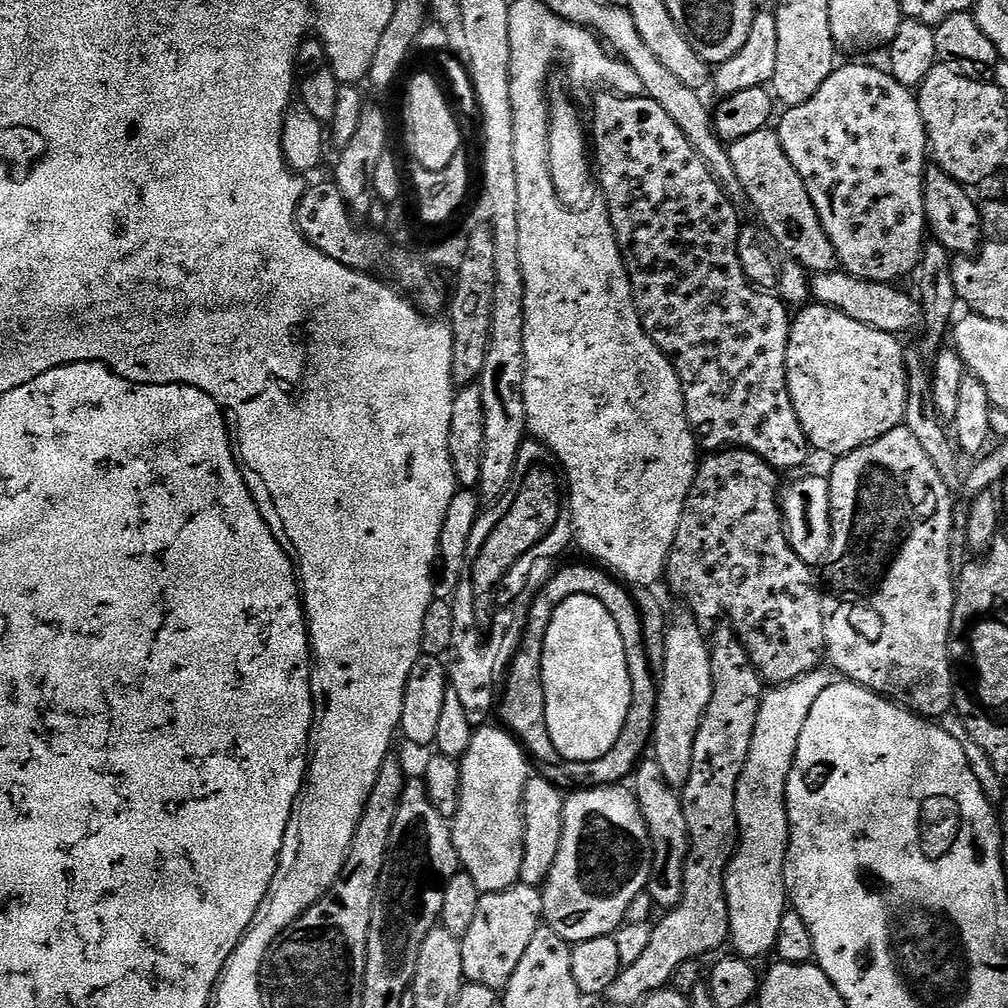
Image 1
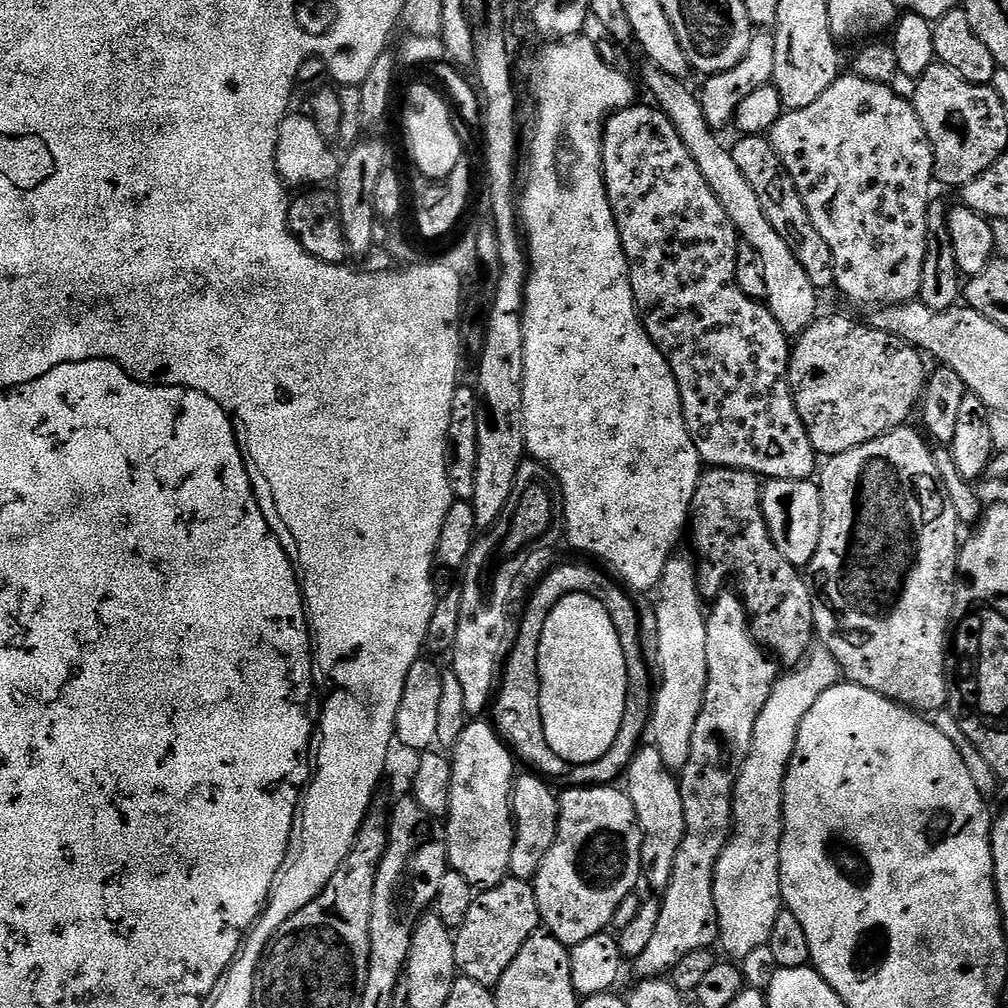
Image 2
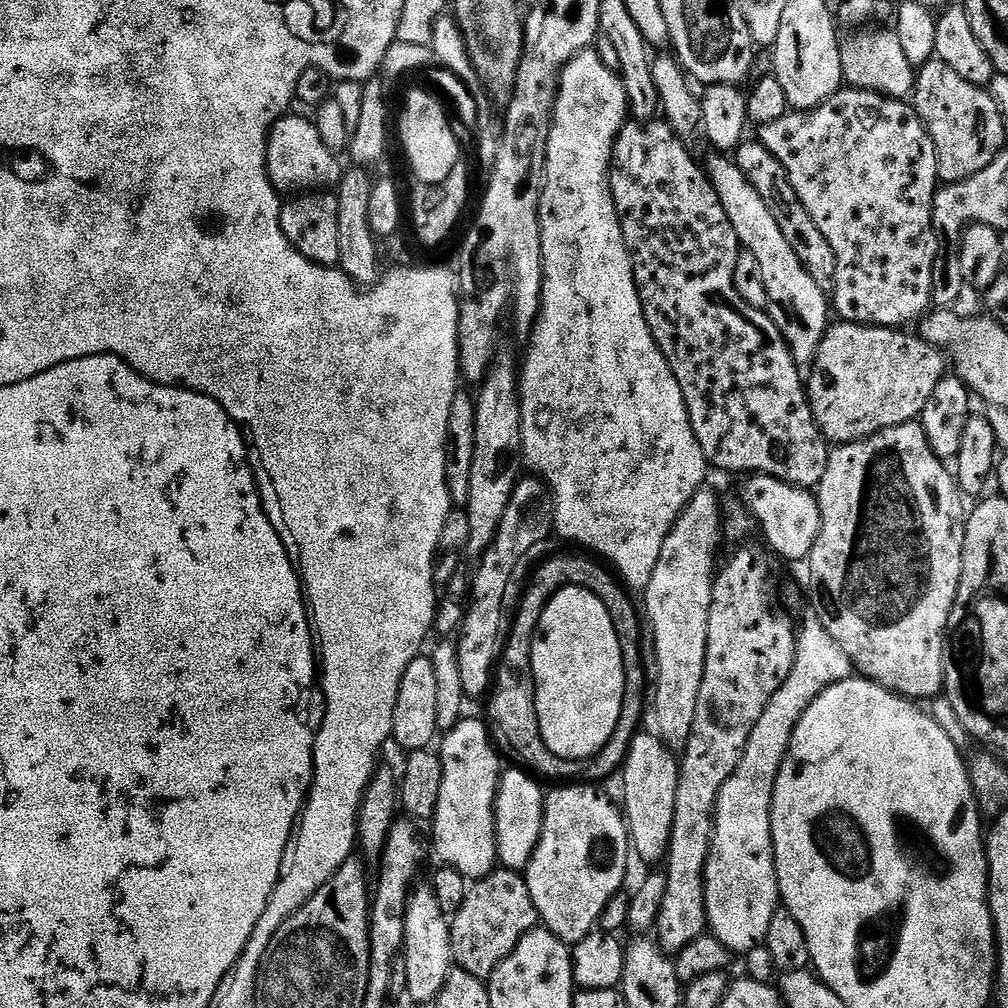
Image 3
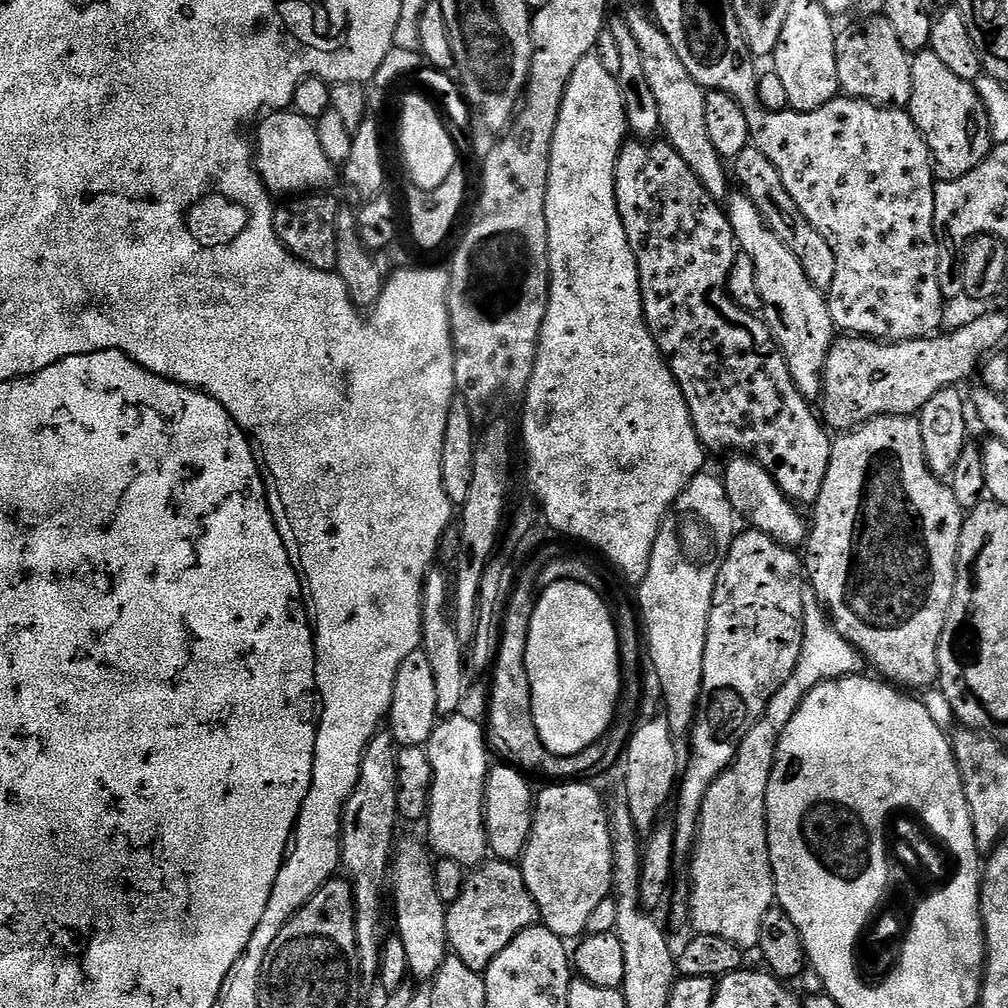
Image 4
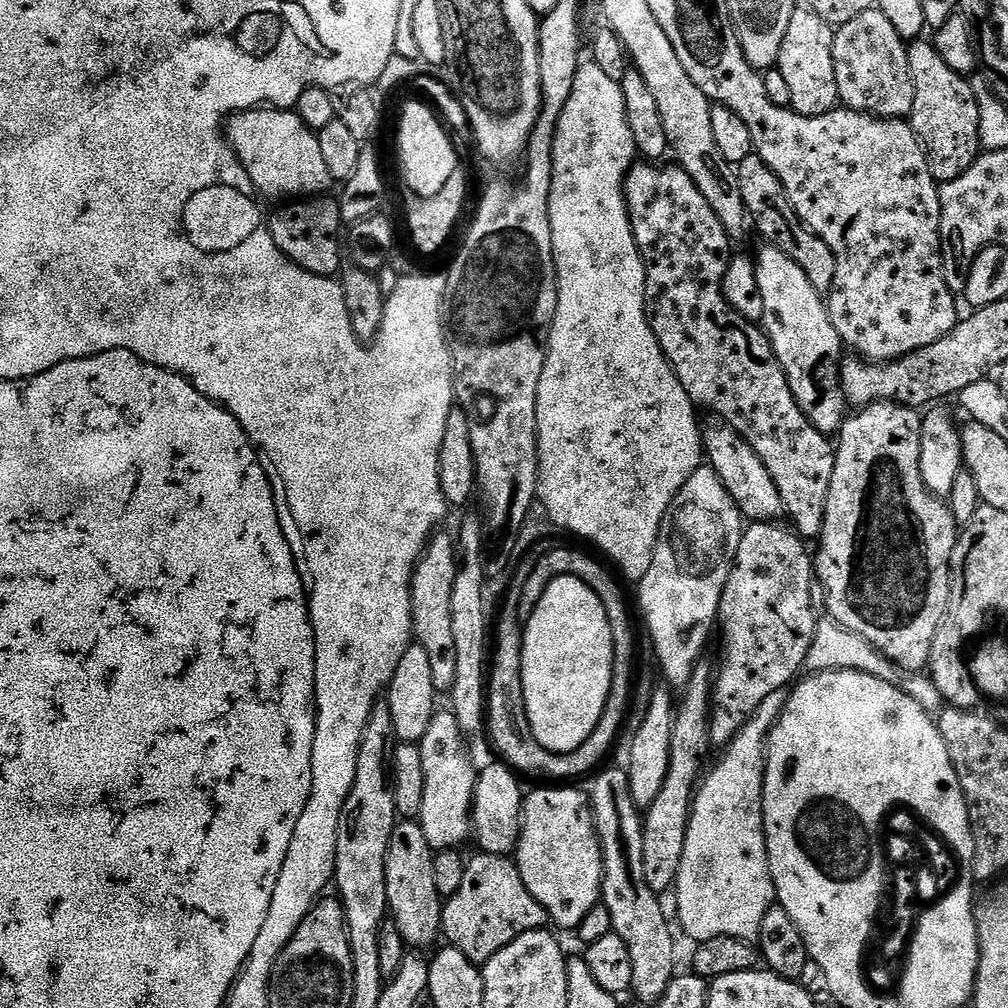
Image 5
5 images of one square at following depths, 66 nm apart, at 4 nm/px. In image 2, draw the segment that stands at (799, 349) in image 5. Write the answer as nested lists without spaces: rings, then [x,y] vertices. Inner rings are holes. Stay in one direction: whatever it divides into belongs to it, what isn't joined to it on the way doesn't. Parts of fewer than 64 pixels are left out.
[[[645,67],[644,84],[653,96],[660,111],[670,118],[674,130],[678,130],[678,138],[682,138],[682,146],[690,150],[690,158],[698,162],[698,170],[702,170],[702,178],[714,190],[714,198],[722,202],[722,210],[730,214],[730,222],[734,222],[739,239],[745,244],[754,246],[758,258],[762,262],[762,274],[766,274],[766,301],[769,310],[774,314],[778,326],[782,326],[784,335],[795,338],[811,326],[817,319],[816,296],[818,289],[806,278],[806,270],[802,270],[802,262],[794,258],[790,246],[782,239],[782,234],[770,226],[770,218],[766,218],[766,210],[762,210],[762,202],[758,202],[758,194],[754,194],[754,186],[746,182],[746,174],[738,170],[738,162],[734,162],[732,149],[719,140],[717,129],[706,122],[706,114],[702,114],[700,97],[695,91],[684,85],[679,76],[671,76],[662,70]]]

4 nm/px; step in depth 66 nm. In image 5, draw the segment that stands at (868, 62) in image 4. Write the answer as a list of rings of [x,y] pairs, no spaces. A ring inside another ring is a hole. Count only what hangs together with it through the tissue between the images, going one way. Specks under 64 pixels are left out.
[[[879,7],[871,8],[837,27],[833,33],[831,53],[834,54],[834,82],[838,86],[839,103],[855,112],[865,112],[885,120],[904,120],[914,110],[914,82],[910,78],[907,43],[887,21]]]

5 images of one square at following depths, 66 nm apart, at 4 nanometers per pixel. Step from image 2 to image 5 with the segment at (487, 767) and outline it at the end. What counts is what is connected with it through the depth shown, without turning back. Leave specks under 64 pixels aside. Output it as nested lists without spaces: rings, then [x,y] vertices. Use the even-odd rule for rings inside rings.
[[[437,710],[426,734],[420,739],[426,790],[422,793],[422,810],[418,823],[422,826],[422,834],[426,834],[426,842],[430,842],[434,850],[459,849],[460,843],[472,836],[472,792],[476,788],[478,768],[472,765],[464,743],[466,737],[450,710]]]

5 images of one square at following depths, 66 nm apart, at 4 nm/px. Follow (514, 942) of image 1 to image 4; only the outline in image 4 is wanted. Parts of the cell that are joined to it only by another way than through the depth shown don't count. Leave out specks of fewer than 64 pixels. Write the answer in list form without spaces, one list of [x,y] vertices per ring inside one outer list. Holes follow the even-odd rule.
[[[492,858],[473,872],[465,879],[462,894],[447,905],[446,938],[451,955],[462,958],[470,970],[483,974],[522,930],[537,927],[540,911],[526,886],[523,867]]]

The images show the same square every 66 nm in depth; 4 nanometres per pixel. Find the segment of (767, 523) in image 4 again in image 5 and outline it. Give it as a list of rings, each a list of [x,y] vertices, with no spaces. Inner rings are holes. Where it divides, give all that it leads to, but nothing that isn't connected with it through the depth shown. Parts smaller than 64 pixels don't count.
[[[727,426],[712,428],[703,433],[704,451],[711,471],[718,474],[722,486],[734,498],[741,516],[752,522],[772,522],[776,515],[784,512],[784,503],[778,494],[778,486],[774,486],[774,478],[766,470],[766,466],[754,454],[754,450],[736,431]]]

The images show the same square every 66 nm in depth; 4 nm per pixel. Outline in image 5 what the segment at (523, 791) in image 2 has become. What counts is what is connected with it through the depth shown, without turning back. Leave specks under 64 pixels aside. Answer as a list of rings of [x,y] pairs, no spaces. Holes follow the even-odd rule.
[[[503,762],[479,769],[476,788],[472,792],[472,836],[485,856],[508,856],[515,853],[520,840],[520,825],[525,793],[520,792],[517,773]]]

